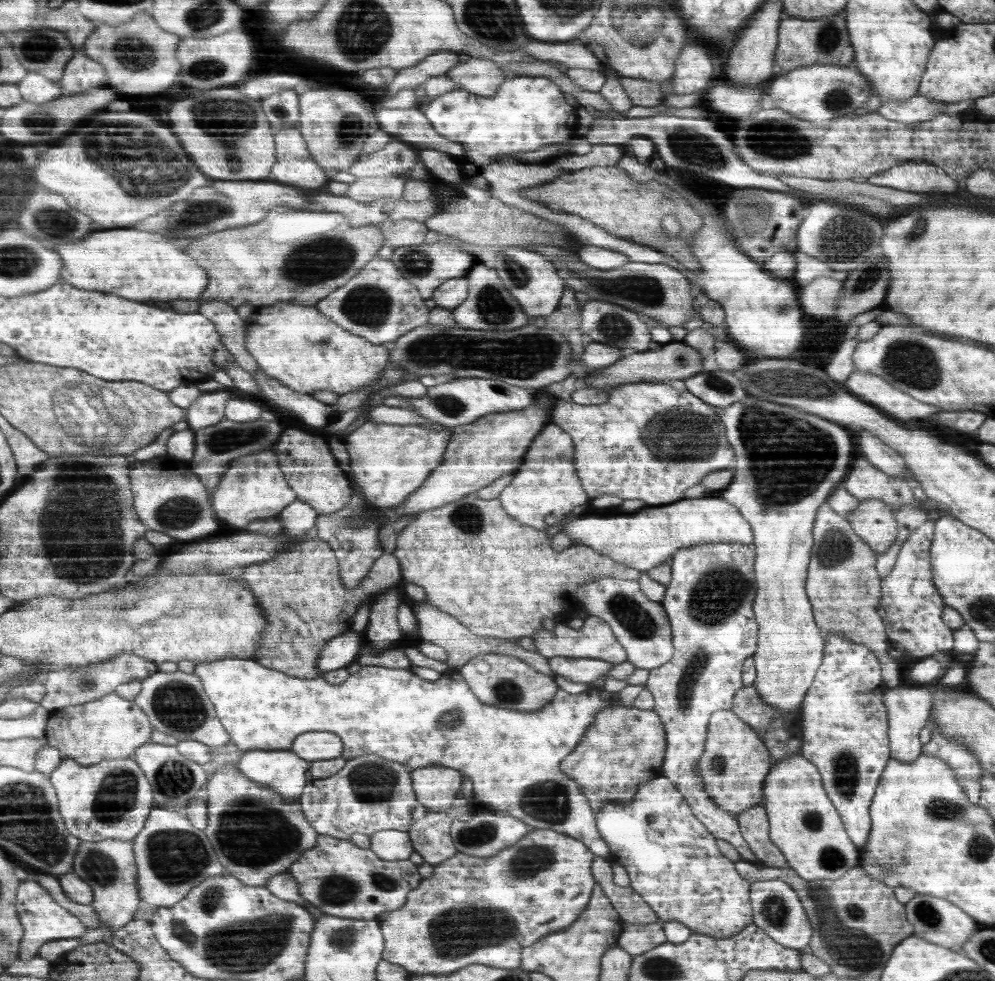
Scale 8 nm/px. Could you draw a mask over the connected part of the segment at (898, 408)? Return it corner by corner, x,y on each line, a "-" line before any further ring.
854,370
844,382
844,388
897,422
928,418
934,414
934,407
911,398
897,387
890,386
890,382
862,370

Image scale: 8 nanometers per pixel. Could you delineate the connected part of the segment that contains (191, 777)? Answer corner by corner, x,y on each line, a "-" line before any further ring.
152,742
142,746
135,756
135,759
145,771
150,782
154,786
154,796
161,807
177,809
187,807
192,800
198,796
200,789
208,782
208,772
205,765
191,760
180,752
177,746
162,745

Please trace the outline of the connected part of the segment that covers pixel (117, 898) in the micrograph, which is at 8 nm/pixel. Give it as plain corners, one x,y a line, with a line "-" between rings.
114,838
102,842
85,841
75,860
75,872
93,887
96,899
94,899
92,905
96,908
96,912
100,914
100,920
106,924
106,927
88,927
88,933
84,933
82,937
63,938
47,942
40,949
39,956
45,958
51,964
60,958
70,958
77,955
77,951
88,944
109,940
113,934
134,921
138,910
145,904
138,885
140,876
136,839
132,842
114,840

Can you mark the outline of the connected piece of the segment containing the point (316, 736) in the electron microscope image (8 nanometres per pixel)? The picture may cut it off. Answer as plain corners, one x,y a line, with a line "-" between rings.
310,731
299,734
291,745
291,751
299,758
314,763
320,760
333,760
344,753
344,744
338,734
326,731

